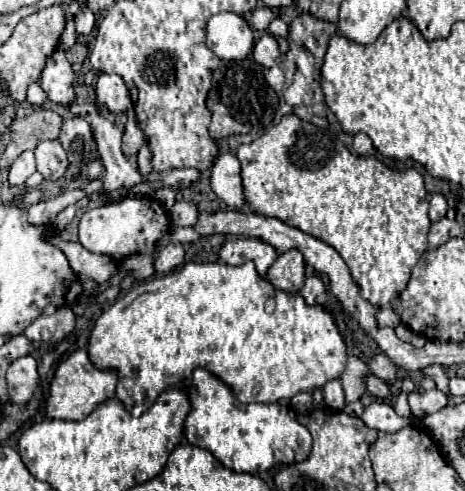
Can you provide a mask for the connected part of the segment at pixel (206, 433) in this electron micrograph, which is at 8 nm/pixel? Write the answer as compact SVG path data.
M203 368L193 372L189 402L191 412L185 418L189 444L209 450L233 472L259 474L279 465L301 462L311 452L309 430L293 418L291 408L281 404L241 404L227 384Z

